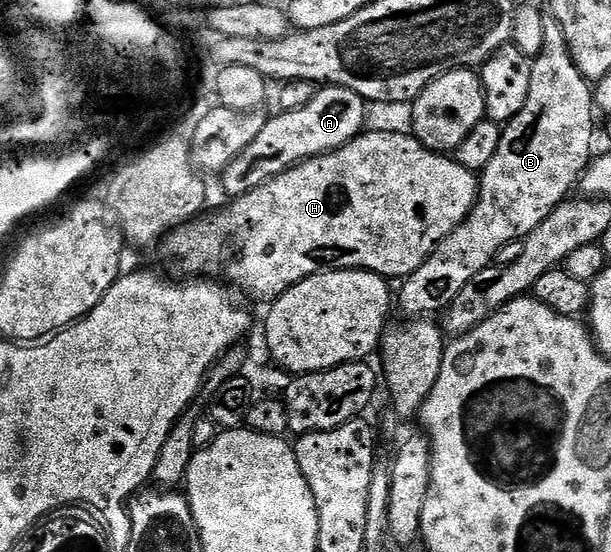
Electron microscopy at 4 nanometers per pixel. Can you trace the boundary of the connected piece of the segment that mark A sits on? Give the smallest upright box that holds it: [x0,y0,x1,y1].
[222,86,366,197]

